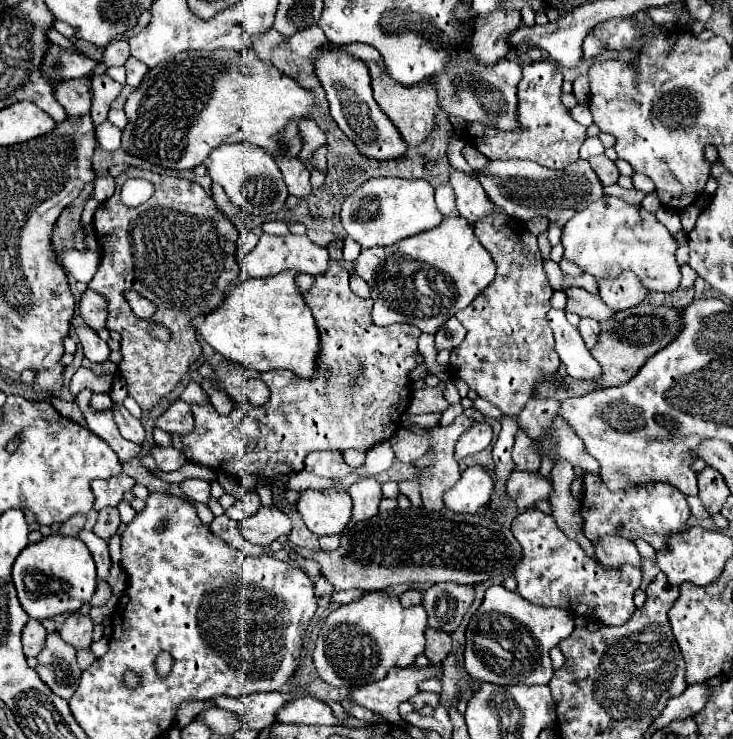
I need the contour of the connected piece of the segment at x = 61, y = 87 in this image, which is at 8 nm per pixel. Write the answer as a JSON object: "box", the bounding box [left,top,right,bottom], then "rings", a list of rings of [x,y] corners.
{"box":[54,78,90,116],"rings":[[[78,78],[70,82],[60,82],[54,86],[54,98],[68,112],[68,116],[84,116],[90,112],[90,80]]]}

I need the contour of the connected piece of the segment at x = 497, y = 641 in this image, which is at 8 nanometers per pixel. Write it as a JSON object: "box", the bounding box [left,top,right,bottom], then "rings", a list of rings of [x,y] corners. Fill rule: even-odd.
{"box":[464,586,574,684],"rings":[[[490,586],[484,602],[472,616],[466,628],[464,666],[478,682],[490,684],[548,684],[554,676],[548,652],[574,630],[574,618],[560,608],[544,608],[526,602],[520,594],[504,586]],[[518,644],[518,680],[516,680],[516,650]]]}

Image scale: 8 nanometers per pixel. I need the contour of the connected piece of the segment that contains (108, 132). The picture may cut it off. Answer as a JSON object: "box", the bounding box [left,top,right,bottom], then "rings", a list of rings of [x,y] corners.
{"box":[96,120,120,152],"rings":[[[104,120],[96,128],[96,140],[98,140],[100,148],[112,152],[112,150],[116,150],[120,146],[120,130],[114,124],[110,124],[108,120]]]}

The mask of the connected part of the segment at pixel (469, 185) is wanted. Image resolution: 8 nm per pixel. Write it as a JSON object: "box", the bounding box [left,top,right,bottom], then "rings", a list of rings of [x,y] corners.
{"box":[450,166,498,224],"rings":[[[450,166],[450,184],[456,192],[456,210],[458,210],[458,214],[462,218],[466,218],[470,224],[474,224],[484,214],[490,214],[490,212],[498,210],[488,200],[480,182],[474,176]]]}

